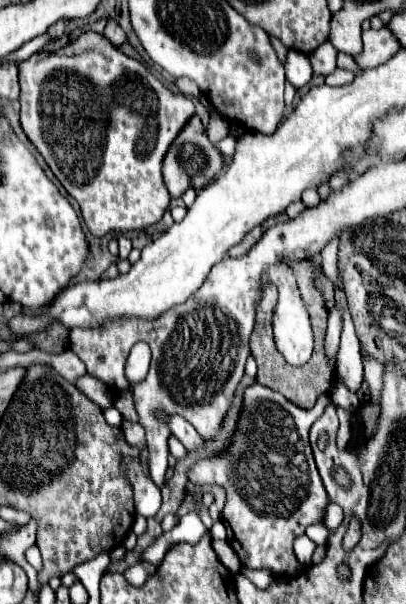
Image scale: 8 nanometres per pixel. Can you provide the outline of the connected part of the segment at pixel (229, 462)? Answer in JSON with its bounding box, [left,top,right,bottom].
[189,385,331,575]

